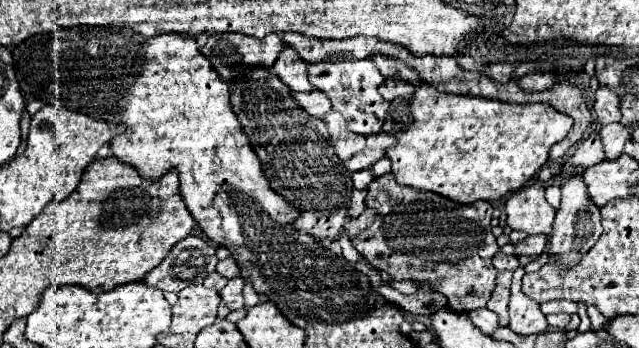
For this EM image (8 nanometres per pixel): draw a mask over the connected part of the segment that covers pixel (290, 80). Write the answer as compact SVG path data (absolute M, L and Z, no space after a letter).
M285 47L281 51L281 55L277 57L277 63L273 65L273 73L281 77L281 81L291 91L311 91L313 89L307 77L307 63L301 63L301 59L297 59L297 51L293 51L291 47Z

